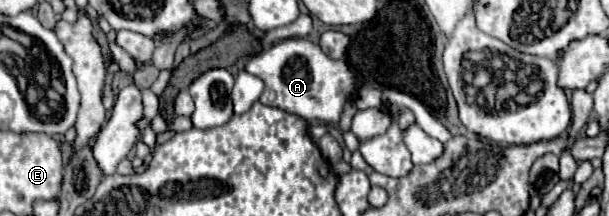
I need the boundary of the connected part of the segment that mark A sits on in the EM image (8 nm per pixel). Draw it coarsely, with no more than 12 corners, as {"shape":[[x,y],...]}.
{"shape":[[305,38],[253,56],[261,102],[337,124],[357,94],[345,60]]}

